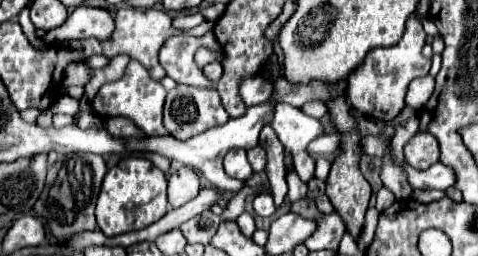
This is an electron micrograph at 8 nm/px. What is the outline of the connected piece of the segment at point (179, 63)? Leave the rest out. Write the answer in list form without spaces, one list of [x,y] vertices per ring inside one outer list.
[[[179,33],[163,45],[163,49],[159,53],[159,61],[173,81],[179,83],[179,67],[191,67],[191,59],[193,59],[197,47],[215,49],[219,61],[224,57],[221,45],[215,41],[213,33],[207,33],[207,37],[201,37],[201,39]]]

